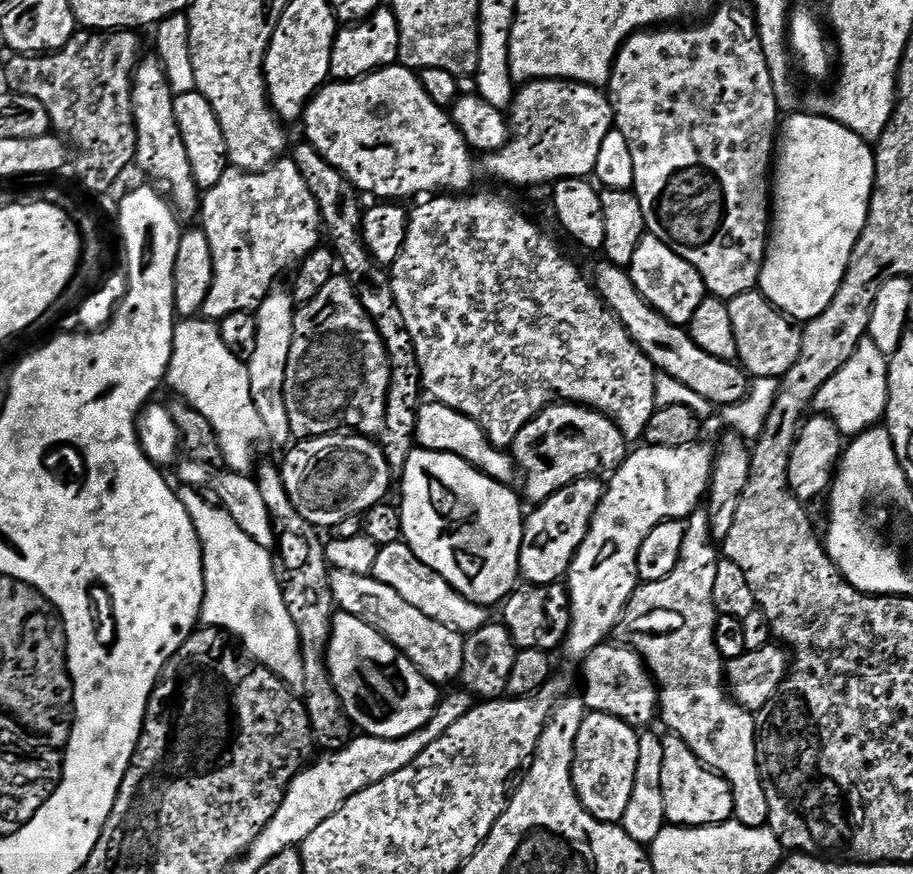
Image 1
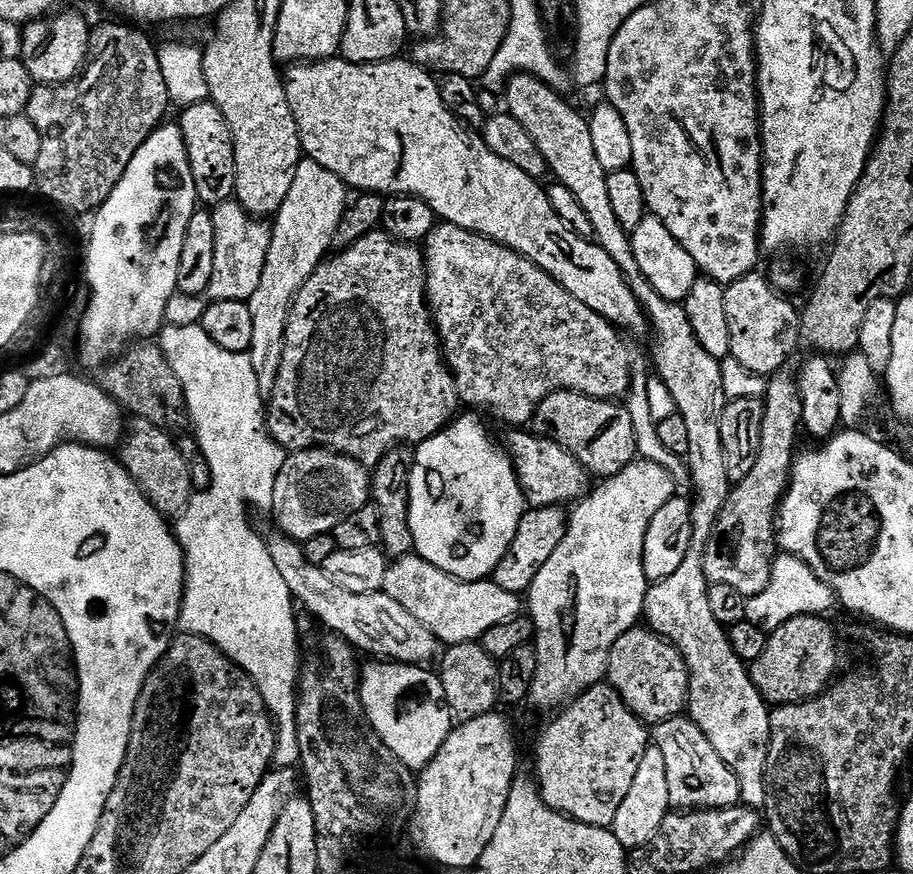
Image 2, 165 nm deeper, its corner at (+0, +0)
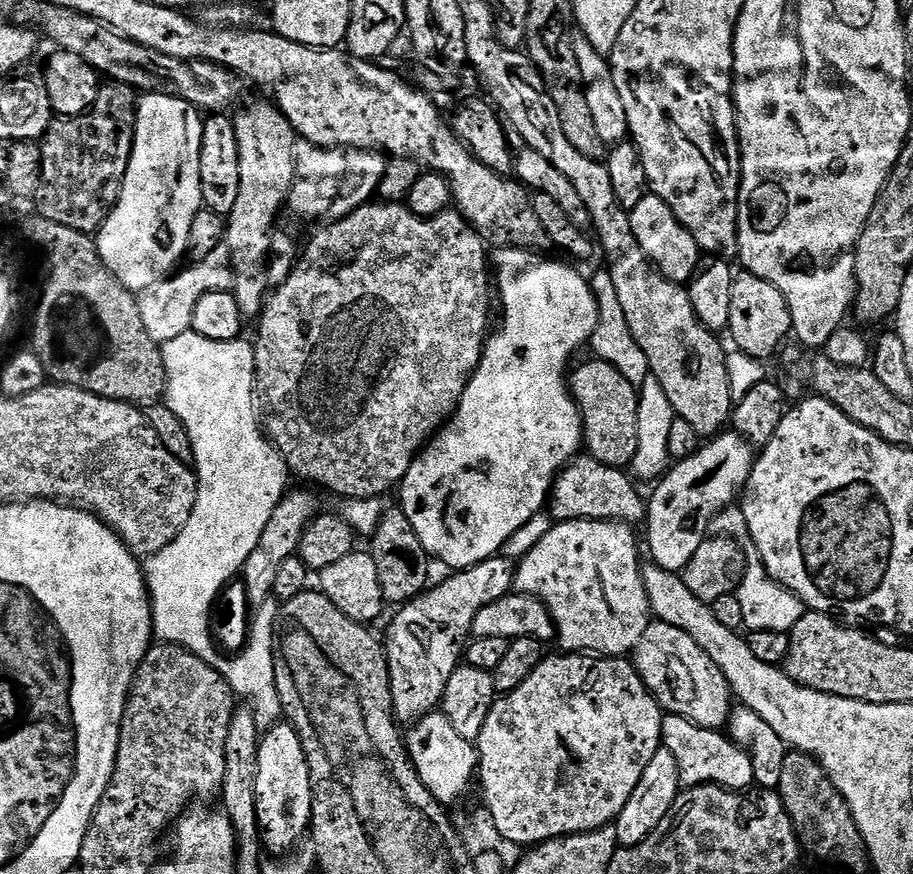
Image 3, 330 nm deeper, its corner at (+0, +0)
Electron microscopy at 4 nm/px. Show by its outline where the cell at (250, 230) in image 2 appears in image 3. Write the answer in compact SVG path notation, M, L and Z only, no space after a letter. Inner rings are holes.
M222 243L210 254L210 258L193 263L192 268L177 271L167 280L150 286L139 297L142 310L142 323L146 326L146 334L154 338L154 342L163 346L178 334L186 334L192 326L194 306L198 306L198 298L211 292L232 291L232 256L228 252L227 243Z

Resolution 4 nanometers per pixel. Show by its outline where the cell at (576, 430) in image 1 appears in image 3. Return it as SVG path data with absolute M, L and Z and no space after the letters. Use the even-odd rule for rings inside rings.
M590 358L581 368L570 372L572 396L584 423L584 443L587 455L606 466L627 469L638 450L638 410L640 393L610 364Z

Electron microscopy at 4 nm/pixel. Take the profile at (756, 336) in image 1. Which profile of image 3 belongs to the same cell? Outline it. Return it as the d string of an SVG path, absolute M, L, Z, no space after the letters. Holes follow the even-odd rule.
M741 271L736 276L734 290L730 297L730 322L727 335L732 336L733 342L736 343L734 345L739 351L761 362L767 361L767 356L774 355L776 351L779 353L780 343L787 336L793 335L790 306L782 290L778 290L778 286L754 274Z

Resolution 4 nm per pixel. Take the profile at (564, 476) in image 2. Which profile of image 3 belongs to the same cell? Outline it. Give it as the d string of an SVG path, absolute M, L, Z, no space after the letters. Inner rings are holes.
M581 454L561 471L552 486L546 505L553 521L565 520L618 520L636 526L646 516L646 500L636 489L637 481L625 469L606 466L592 456Z

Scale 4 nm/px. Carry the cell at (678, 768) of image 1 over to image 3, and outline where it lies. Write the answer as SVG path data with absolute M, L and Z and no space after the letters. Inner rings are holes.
M668 714L662 722L662 744L670 750L670 754L674 754L674 762L678 762L678 774L684 788L697 788L700 784L717 784L720 788L748 790L756 784L754 766L746 750L737 746L731 735L723 731L703 728L686 718Z

